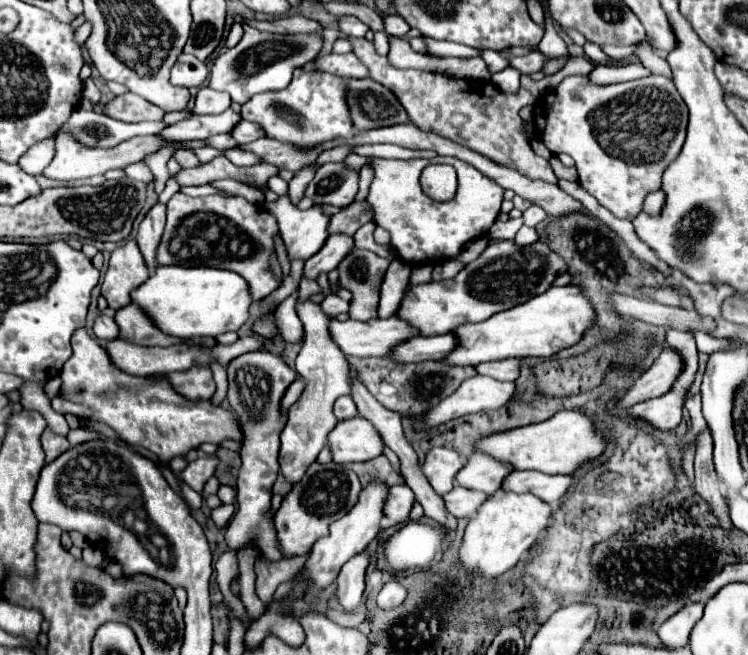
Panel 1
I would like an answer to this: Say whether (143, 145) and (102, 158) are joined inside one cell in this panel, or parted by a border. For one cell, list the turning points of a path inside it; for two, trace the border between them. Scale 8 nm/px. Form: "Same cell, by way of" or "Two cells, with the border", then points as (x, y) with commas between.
Same cell, by way of (104, 160)

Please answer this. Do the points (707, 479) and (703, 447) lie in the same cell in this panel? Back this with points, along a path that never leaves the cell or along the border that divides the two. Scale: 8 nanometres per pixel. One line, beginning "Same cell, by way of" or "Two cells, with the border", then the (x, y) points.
Same cell, by way of (703, 463)

